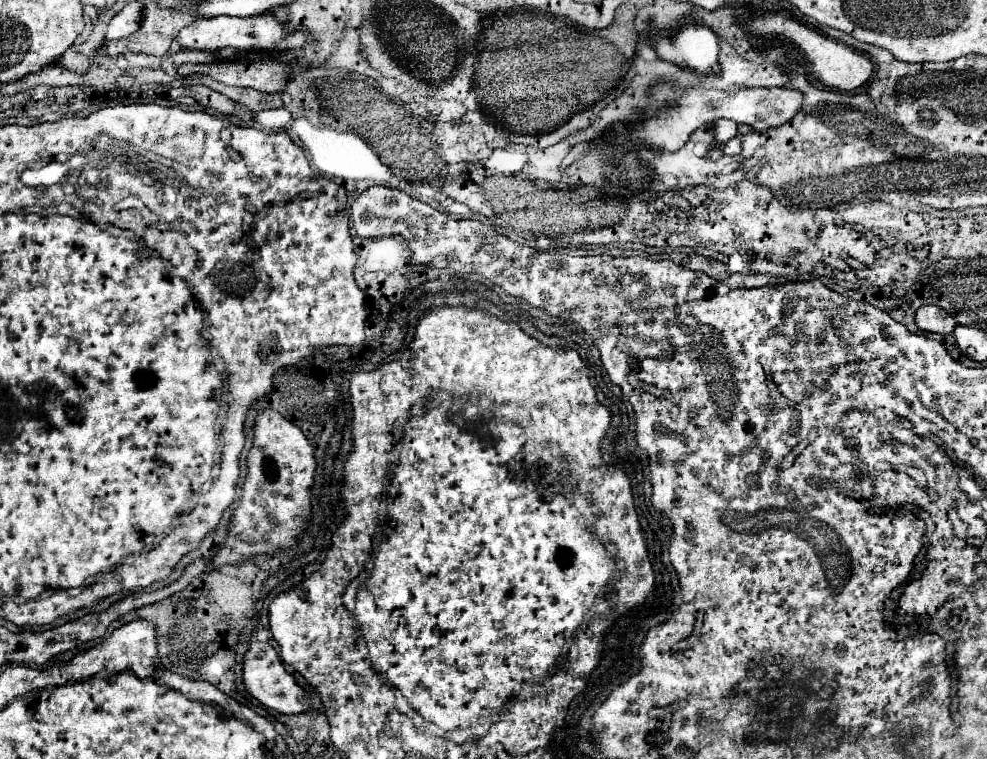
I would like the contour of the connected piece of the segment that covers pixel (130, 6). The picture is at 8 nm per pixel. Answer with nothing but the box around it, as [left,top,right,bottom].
[106,1,144,39]

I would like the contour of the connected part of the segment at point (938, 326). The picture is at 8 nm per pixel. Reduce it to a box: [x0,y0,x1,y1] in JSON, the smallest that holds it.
[916,305,956,335]

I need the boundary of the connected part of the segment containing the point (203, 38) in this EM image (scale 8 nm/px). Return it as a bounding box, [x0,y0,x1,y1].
[178,13,312,51]

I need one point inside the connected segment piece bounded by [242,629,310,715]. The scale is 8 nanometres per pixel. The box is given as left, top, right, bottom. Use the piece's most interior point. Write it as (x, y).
(264, 676)

